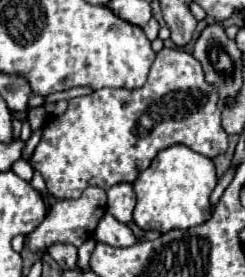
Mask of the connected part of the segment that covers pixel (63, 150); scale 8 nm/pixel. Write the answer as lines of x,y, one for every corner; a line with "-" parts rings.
163,47
155,55
155,61
149,71
149,79
143,87
133,91
99,89
93,91
91,95
71,99
69,109
45,125
43,137
33,153
31,165
43,175
47,183
47,193
59,199
75,199
89,185
107,189
113,187
115,183
133,183
139,171
145,169
161,149
171,147
175,143
183,143
189,149
211,159
225,153
229,147
227,133
221,127
219,95
215,95
215,87
207,83
203,69
199,67
199,61
183,49

